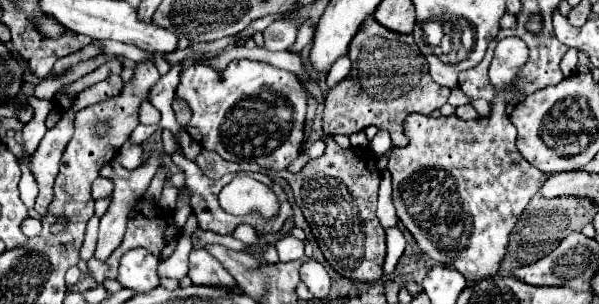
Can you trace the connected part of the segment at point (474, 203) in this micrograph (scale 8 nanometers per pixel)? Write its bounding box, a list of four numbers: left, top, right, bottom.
[389,38,547,282]

